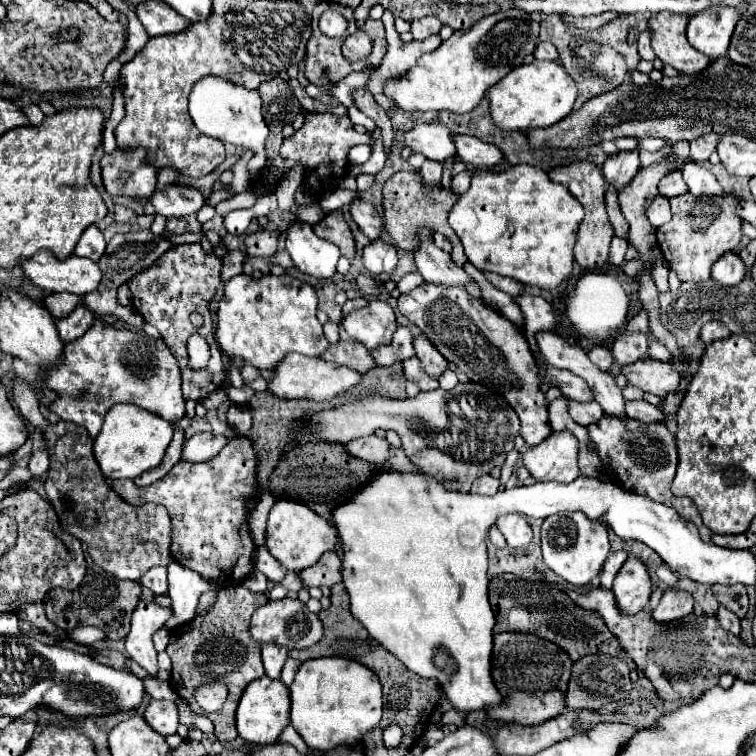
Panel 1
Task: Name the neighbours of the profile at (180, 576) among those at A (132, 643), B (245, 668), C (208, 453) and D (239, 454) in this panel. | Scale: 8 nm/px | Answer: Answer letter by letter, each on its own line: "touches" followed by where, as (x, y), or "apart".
A: touches (168, 617)
B: touches (184, 625)
C: apart
D: touches (198, 572)

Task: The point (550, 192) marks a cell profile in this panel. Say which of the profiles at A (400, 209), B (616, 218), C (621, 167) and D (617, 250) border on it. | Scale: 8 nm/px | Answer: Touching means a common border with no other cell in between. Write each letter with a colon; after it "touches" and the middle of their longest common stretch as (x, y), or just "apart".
A: touches (454, 230)
B: apart
C: apart
D: apart

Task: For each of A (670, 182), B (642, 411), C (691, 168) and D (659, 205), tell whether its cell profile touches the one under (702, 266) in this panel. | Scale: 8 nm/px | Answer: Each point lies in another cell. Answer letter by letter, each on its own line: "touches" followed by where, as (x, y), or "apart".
A: touches (679, 194)
B: apart
C: touches (704, 195)
D: touches (671, 215)

